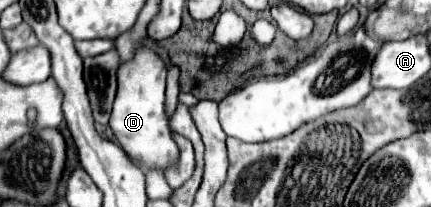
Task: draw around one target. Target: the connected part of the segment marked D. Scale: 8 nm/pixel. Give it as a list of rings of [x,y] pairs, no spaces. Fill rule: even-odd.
[[[138,47],[130,61],[118,67],[118,91],[110,117],[110,127],[122,149],[138,159],[146,169],[166,169],[176,161],[178,149],[172,141],[170,127],[164,115],[164,91],[166,91],[166,63],[152,47]]]

